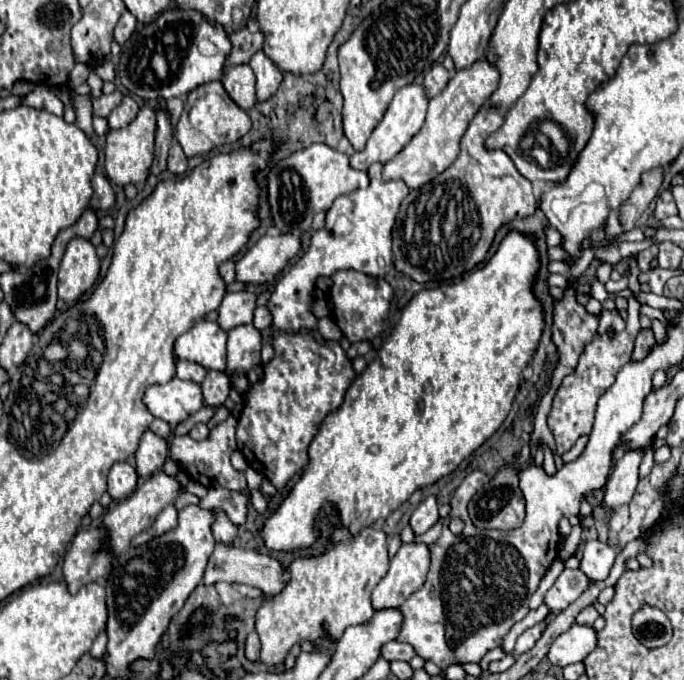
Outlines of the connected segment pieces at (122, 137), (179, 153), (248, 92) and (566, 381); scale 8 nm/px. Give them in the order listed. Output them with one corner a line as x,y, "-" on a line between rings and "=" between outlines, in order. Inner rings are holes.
149,107
139,109
135,121
123,129
109,131
105,141
105,171
111,183
127,185
127,183
145,183
149,175
149,167
153,163
155,149
155,129
157,129
157,113
=
177,141
169,149
169,171
173,175
183,175
187,171
187,157
=
235,65
225,71
223,87
227,95
245,111
249,111
257,99
255,99
255,77
253,69
249,65
=
631,297
629,299
629,317
627,317
627,327
623,333
603,333
603,335
595,335
593,341
589,345
585,345
579,363
575,367
573,373
565,375
555,399
553,399
553,407
551,413
547,417
547,425
555,435
555,443
557,443
557,451
565,453
567,449
571,449
575,445
575,441
581,435
589,435
591,427
593,427
593,417
595,417
595,407
599,397
613,385
615,375
619,373
619,369
631,359
633,353
633,343
635,337
639,333
639,303

